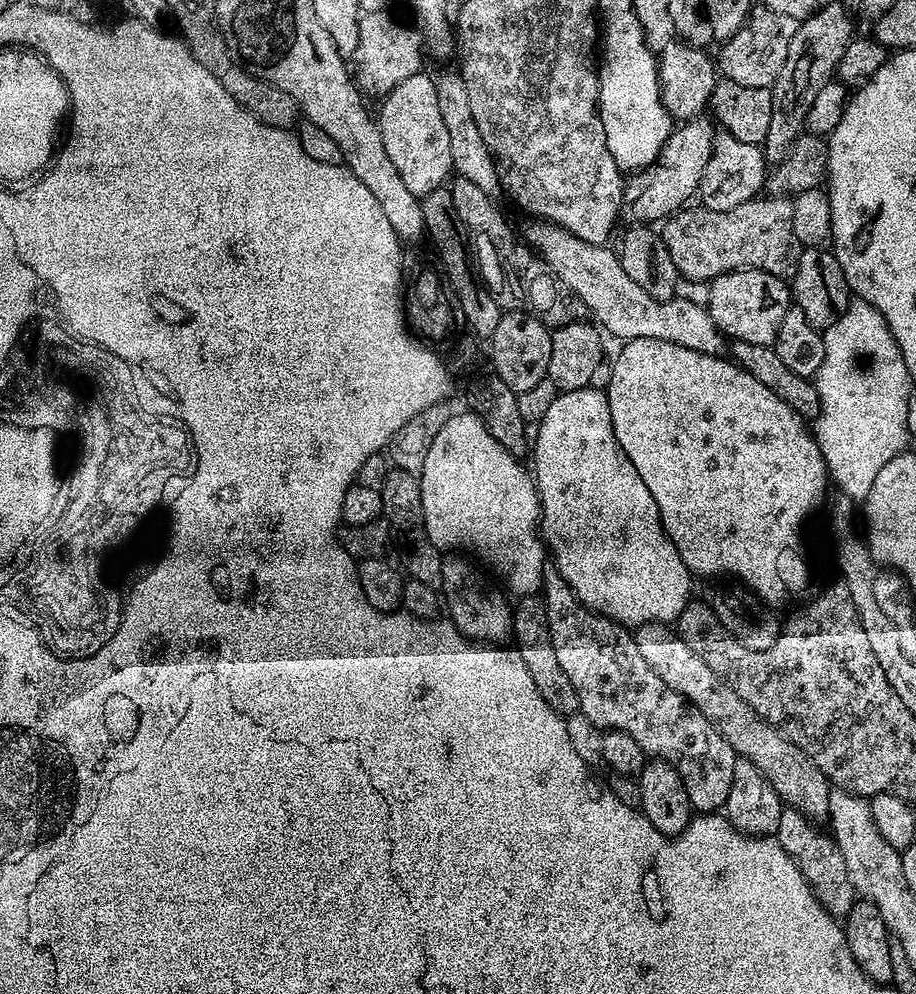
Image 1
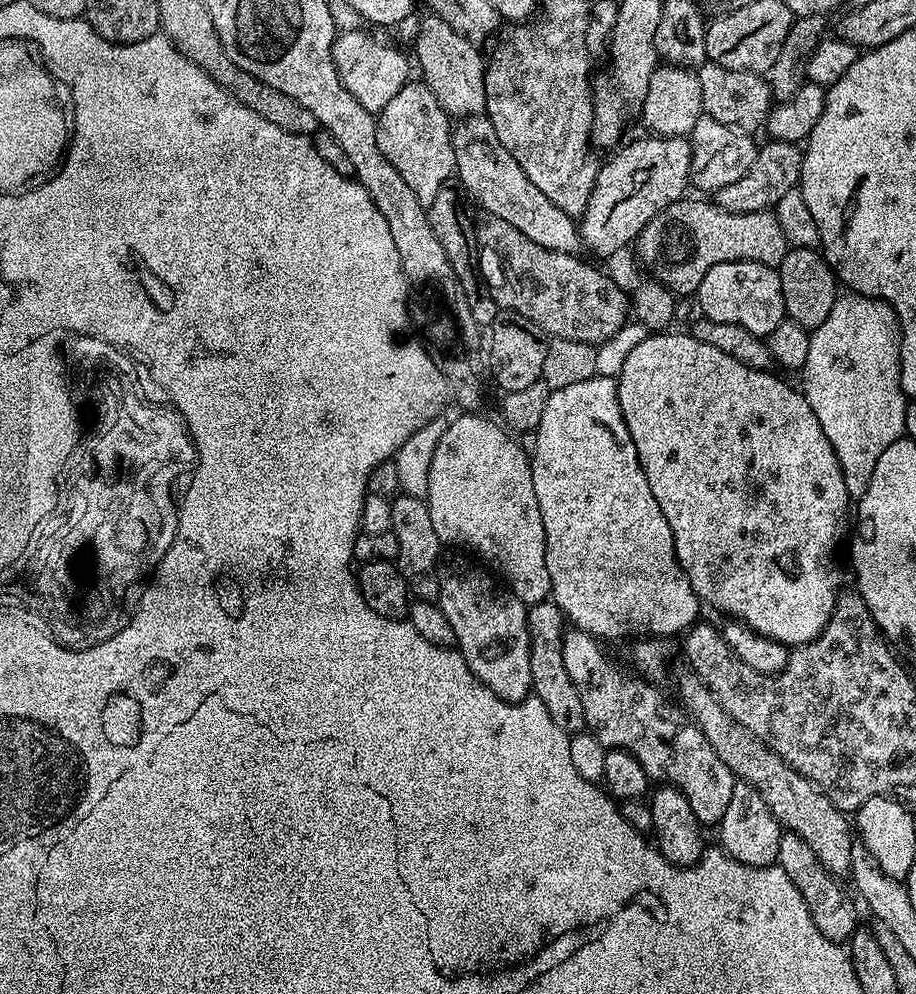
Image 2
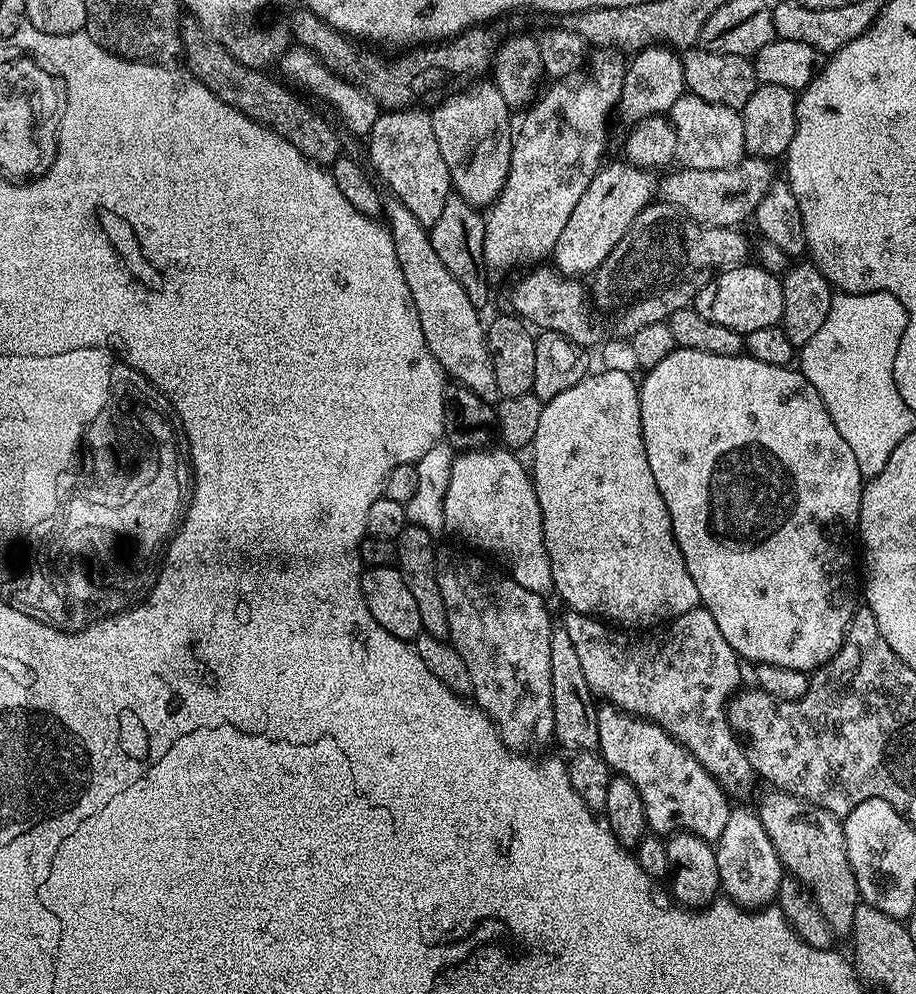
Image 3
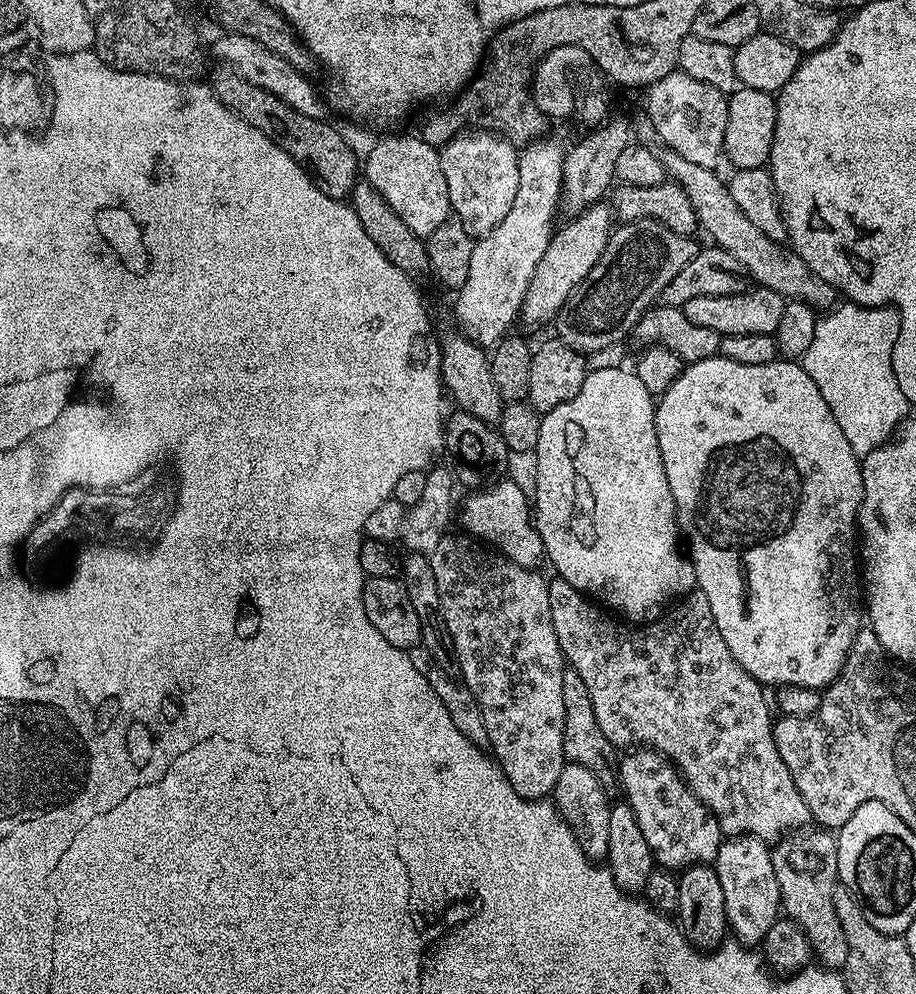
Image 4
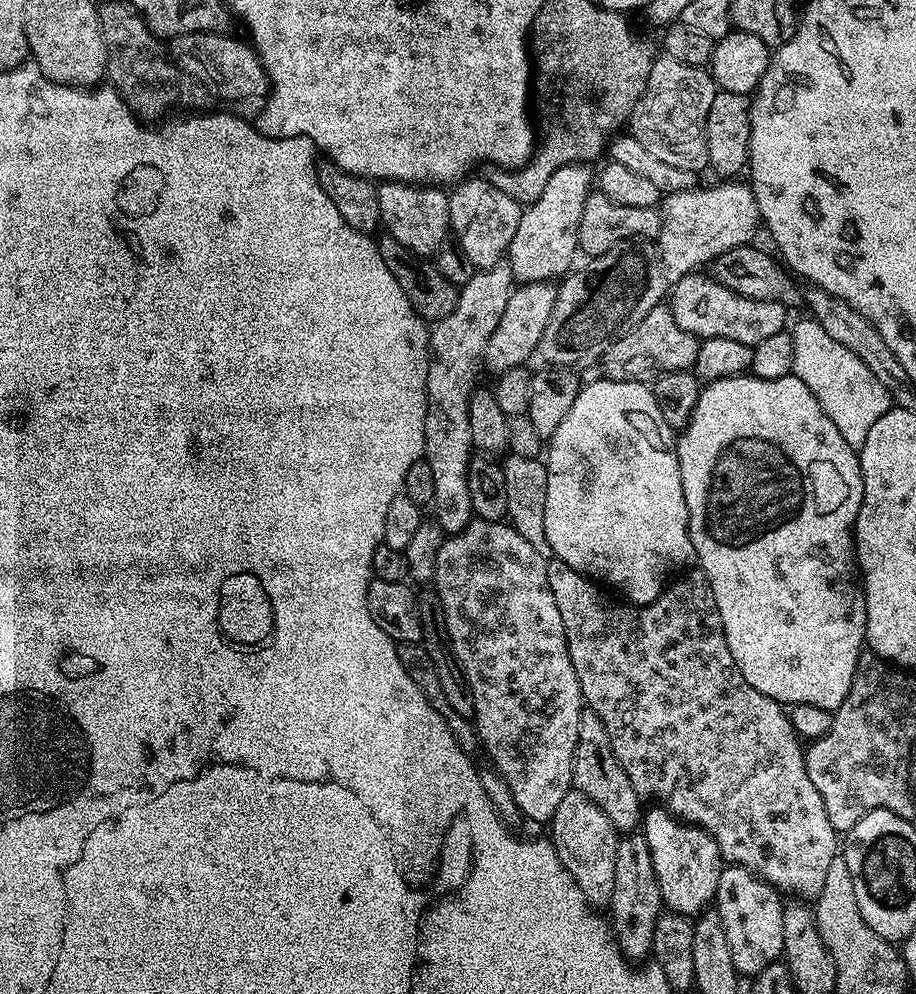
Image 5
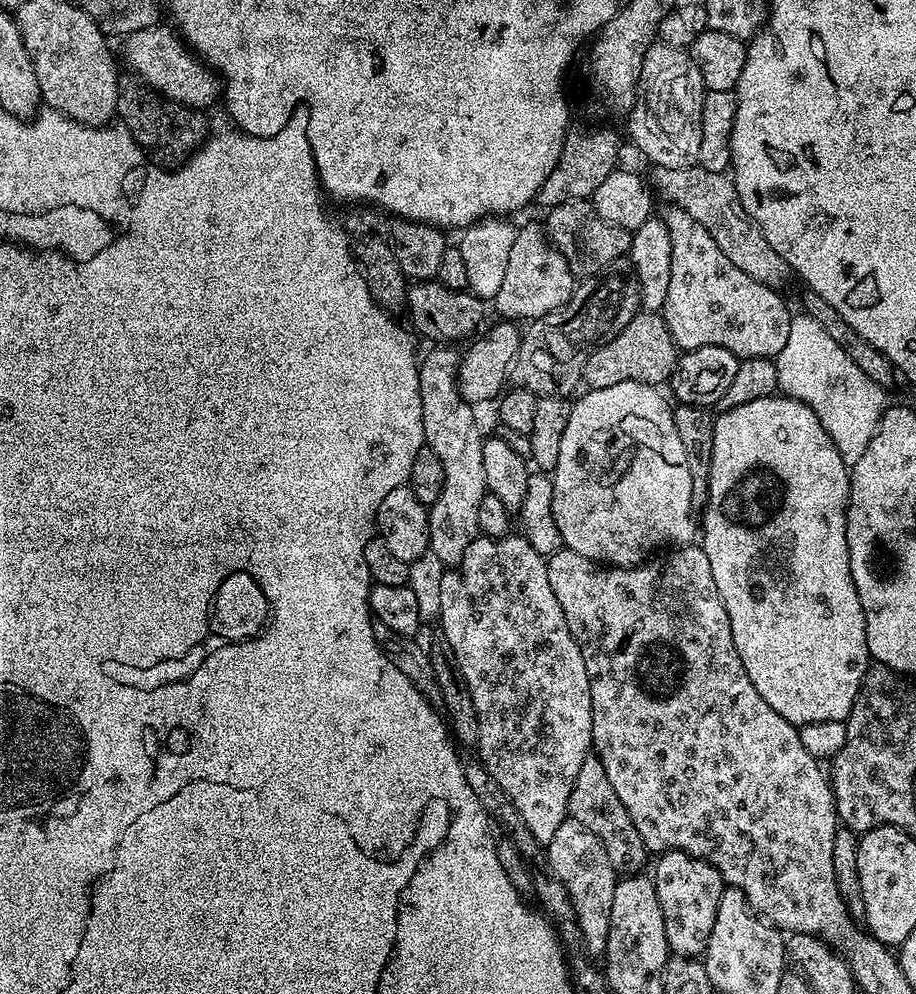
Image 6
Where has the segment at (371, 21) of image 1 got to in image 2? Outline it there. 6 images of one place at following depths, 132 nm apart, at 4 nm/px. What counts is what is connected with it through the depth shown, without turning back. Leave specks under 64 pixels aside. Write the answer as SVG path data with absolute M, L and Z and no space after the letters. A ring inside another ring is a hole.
M352 28L349 32L341 31L337 35L332 43L332 58L336 63L338 78L342 78L342 86L346 86L346 90L350 90L354 98L358 98L358 103L366 106L366 110L373 114L382 111L386 102L390 102L390 98L394 98L394 94L398 94L398 90L402 90L402 86L410 80L407 58L394 45L387 44L382 37L375 36L372 32L363 32L360 28Z

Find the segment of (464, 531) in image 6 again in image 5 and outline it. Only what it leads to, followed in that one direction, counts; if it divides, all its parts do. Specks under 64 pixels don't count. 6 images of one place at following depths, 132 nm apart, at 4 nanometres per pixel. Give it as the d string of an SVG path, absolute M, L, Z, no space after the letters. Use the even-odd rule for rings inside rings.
M507 263L495 264L492 268L481 268L459 289L460 297L446 318L435 321L430 332L430 355L428 357L428 409L426 410L426 426L424 427L424 456L434 474L434 498L431 507L436 508L434 523L444 534L461 532L474 518L470 490L468 489L468 461L474 455L470 438L470 414L468 403L477 387L476 375L482 372L484 351L490 342L490 334L498 327L502 319L502 310L506 310L506 302L510 302L510 294L514 287L512 270Z

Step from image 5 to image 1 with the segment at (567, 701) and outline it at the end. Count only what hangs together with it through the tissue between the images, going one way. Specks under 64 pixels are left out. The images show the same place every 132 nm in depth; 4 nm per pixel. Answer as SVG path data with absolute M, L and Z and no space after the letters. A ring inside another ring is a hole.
M456 554L449 556L452 556L449 560L447 557L440 561L440 583L438 585L438 592L442 597L443 607L445 609L448 607L447 619L459 630L461 636L469 642L479 642L484 646L503 645L507 641L504 639L509 639L512 636L512 608L510 607L509 597L499 587L496 587L496 589L491 588L488 584L484 584L483 578L466 561L459 560L459 558L464 558Z

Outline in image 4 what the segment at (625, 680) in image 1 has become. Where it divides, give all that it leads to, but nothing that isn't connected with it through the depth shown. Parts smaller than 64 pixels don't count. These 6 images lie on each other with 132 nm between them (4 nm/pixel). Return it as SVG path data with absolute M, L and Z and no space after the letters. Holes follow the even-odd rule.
M642 747L625 751L618 760L618 784L624 787L623 799L634 810L634 818L638 818L638 827L650 842L652 859L659 867L683 870L715 861L722 843L718 822L661 752Z

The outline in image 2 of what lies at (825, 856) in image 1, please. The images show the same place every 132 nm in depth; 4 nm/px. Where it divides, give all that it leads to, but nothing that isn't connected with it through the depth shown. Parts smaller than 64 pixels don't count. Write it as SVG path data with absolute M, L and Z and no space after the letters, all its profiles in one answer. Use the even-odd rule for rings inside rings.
M785 831L780 838L776 864L782 870L786 870L786 874L790 874L790 882L794 882L794 886L798 886L798 894L802 894L802 898L810 910L810 918L814 918L814 926L818 926L822 938L830 938L830 942L839 945L851 941L858 927L857 901L851 895L848 897L840 889L841 881L825 870L822 862L818 862L818 854L814 854L814 850L810 850L806 841L798 838L798 834Z

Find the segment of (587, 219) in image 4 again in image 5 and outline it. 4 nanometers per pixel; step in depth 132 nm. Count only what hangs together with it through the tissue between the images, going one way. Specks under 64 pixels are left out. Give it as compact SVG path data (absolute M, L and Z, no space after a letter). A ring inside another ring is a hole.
M534 282L513 287L510 302L506 302L506 310L502 310L502 319L494 334L490 334L490 342L484 351L483 367L499 374L511 368L523 368L528 359L537 355L540 339L546 330L546 322L550 322L550 314L554 314L557 285L552 282Z

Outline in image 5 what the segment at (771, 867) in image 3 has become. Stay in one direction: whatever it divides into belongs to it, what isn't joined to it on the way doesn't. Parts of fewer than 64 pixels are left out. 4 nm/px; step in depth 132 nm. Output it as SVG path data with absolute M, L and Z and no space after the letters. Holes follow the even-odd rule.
M728 864L720 872L718 890L714 901L714 910L722 918L722 930L726 930L726 942L730 946L730 958L734 958L734 966L741 977L757 976L766 966L777 963L781 959L784 943L782 930L784 929L784 909L786 907L781 893L777 892L760 876L755 876L737 864Z

